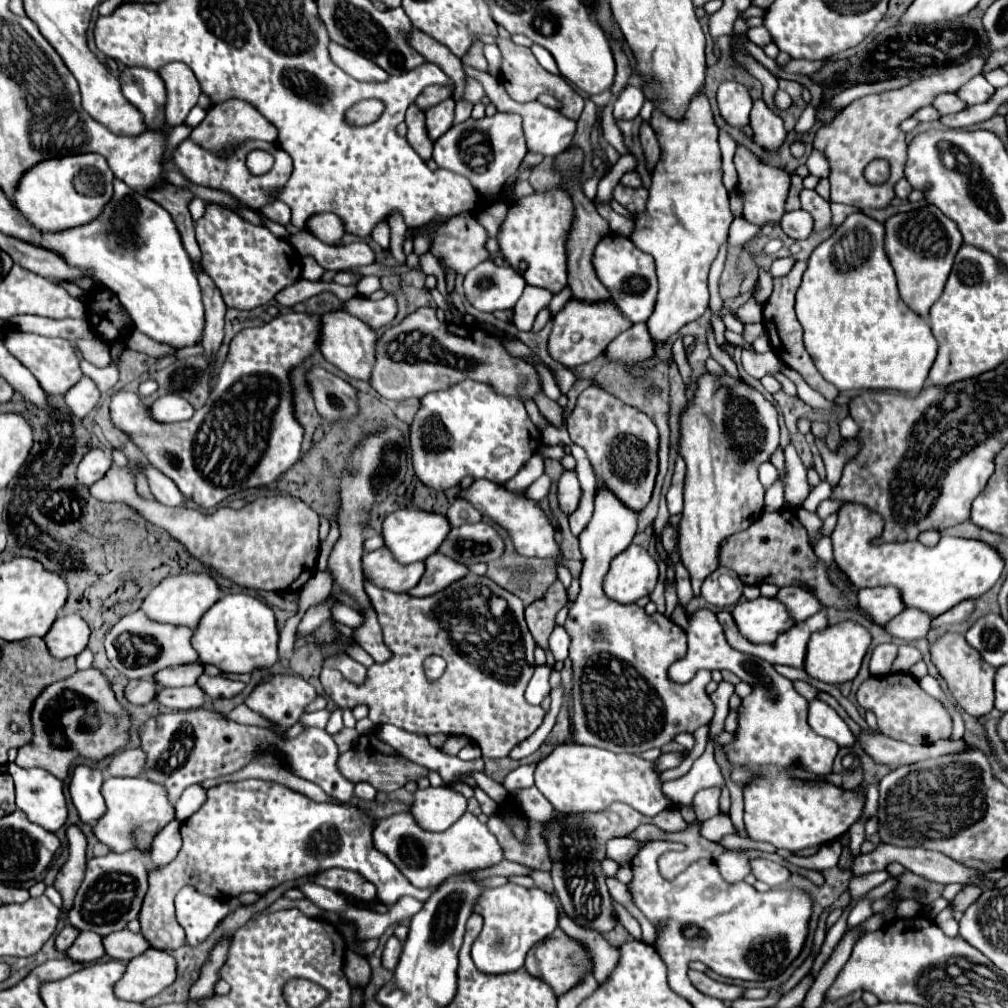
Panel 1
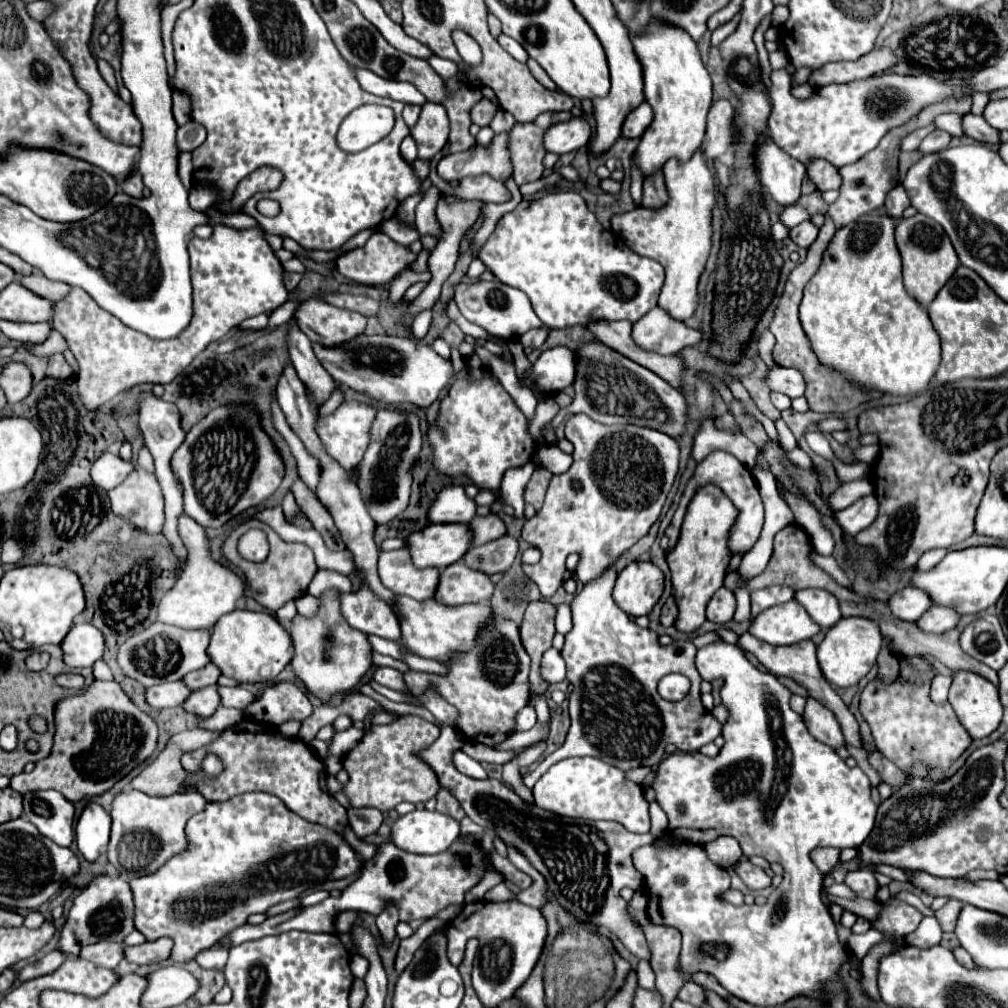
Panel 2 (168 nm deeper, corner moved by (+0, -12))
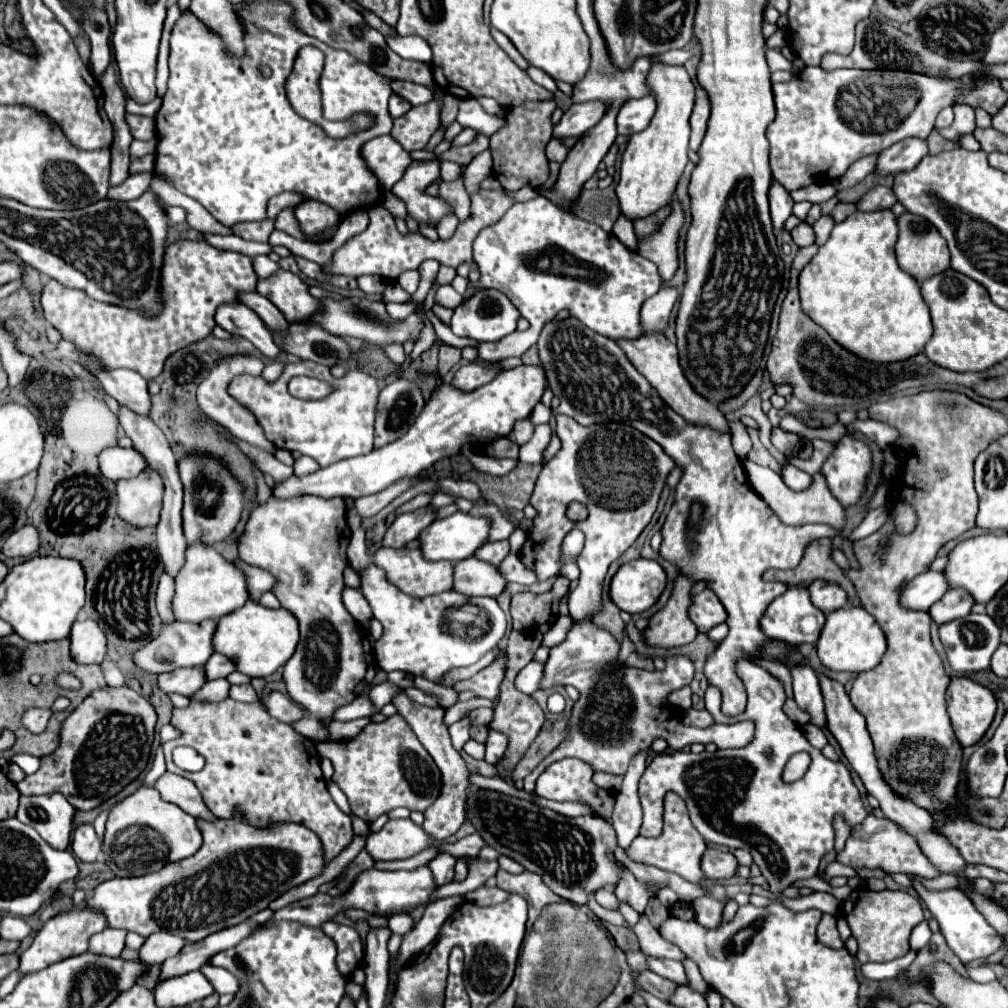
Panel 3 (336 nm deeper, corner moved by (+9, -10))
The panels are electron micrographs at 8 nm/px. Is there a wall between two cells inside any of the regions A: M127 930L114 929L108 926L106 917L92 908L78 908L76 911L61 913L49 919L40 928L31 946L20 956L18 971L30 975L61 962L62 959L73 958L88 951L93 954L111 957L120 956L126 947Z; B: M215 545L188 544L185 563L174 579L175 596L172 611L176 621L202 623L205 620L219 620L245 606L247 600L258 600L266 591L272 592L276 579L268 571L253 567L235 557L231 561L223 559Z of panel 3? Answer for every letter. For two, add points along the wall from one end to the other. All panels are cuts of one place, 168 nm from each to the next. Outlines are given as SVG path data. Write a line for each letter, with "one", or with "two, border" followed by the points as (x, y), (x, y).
A: two, border (108, 926), (89, 939), (88, 949)
B: two, border (234, 560), (245, 575), (248, 595), (251, 598)

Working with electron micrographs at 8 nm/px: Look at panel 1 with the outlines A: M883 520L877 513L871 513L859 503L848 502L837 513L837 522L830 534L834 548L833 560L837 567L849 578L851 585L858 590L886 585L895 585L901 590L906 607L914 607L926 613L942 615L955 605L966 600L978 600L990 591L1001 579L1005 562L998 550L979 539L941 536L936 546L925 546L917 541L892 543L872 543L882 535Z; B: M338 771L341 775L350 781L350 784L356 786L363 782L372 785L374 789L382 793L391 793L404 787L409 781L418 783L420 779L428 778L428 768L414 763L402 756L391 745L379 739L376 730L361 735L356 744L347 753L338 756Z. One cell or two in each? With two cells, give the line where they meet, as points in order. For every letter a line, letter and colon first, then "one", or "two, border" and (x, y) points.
A: one
B: one

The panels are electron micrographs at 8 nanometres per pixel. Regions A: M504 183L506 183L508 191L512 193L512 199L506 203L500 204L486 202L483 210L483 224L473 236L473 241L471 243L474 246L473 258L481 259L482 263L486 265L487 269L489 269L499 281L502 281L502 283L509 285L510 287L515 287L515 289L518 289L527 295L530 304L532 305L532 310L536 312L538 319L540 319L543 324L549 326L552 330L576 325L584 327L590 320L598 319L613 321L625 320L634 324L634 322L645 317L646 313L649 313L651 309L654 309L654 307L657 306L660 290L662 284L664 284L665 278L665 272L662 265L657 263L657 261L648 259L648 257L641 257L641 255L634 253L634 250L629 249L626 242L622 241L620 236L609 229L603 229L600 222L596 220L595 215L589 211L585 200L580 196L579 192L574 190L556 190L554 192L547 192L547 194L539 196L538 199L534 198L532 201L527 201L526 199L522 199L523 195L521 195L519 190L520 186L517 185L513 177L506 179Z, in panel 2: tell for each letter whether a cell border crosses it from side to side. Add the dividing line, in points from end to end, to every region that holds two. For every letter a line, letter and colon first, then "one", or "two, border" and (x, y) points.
A: two, border (522, 199), (497, 222), (493, 231), (477, 251), (478, 257)

